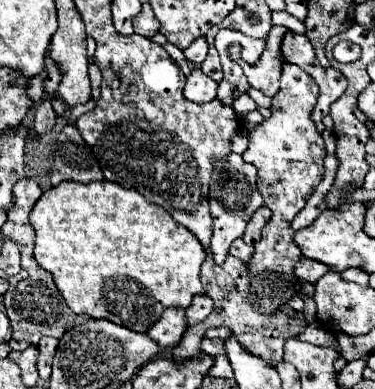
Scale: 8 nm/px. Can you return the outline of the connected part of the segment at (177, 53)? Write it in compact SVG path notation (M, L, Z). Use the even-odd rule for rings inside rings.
M165 44L165 50L167 50L167 54L173 58L173 62L181 68L181 72L187 76L189 72L191 72L191 66L189 66L189 62L185 60L185 56L183 56L183 50L181 48L177 48L175 44Z

